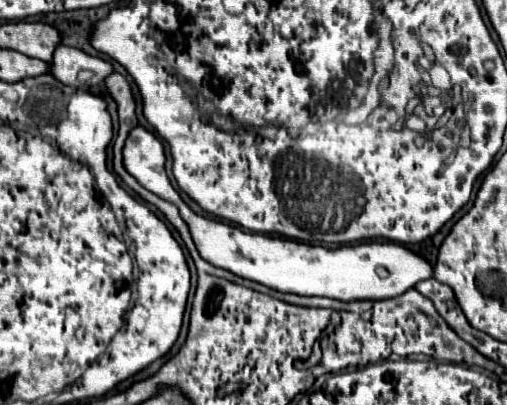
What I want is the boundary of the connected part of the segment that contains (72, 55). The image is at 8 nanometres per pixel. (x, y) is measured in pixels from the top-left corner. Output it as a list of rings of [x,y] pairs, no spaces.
[[[60,45],[60,49],[56,49],[54,53],[54,77],[58,81],[62,81],[64,85],[76,85],[80,87],[82,83],[78,83],[78,71],[82,69],[90,69],[96,73],[96,77],[92,77],[86,87],[90,85],[98,85],[102,83],[108,75],[114,73],[112,69],[112,63],[100,59],[100,57],[94,57],[94,55],[88,55],[76,47],[66,47],[66,45]]]

